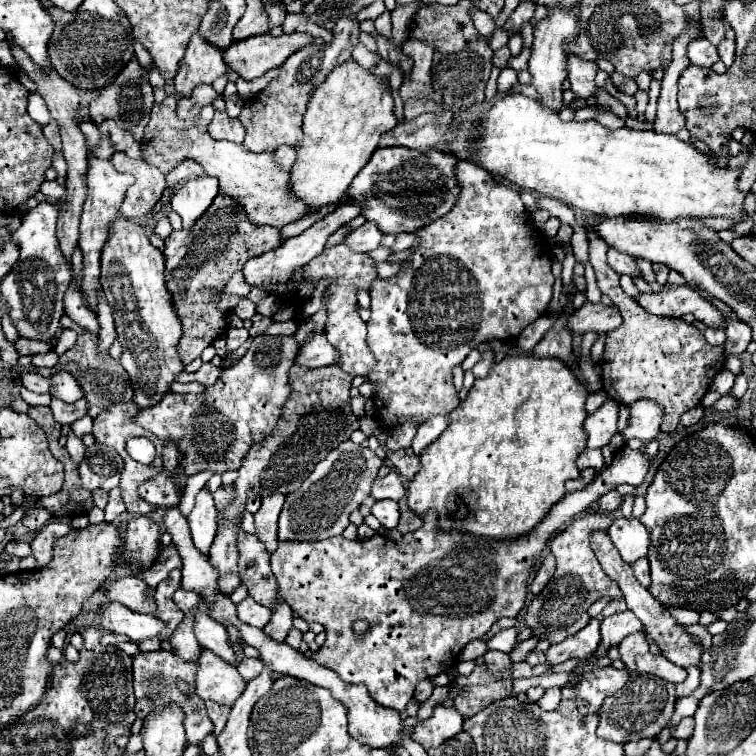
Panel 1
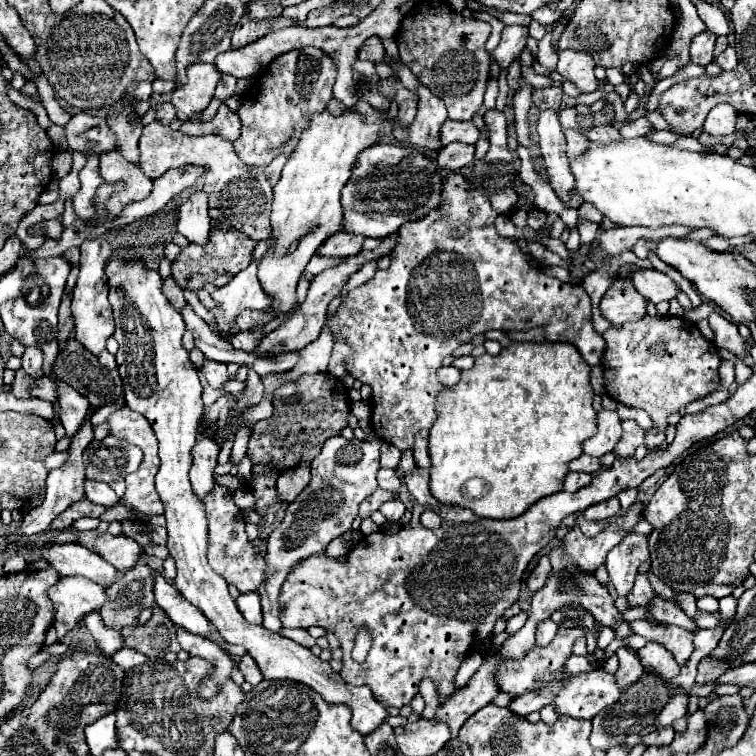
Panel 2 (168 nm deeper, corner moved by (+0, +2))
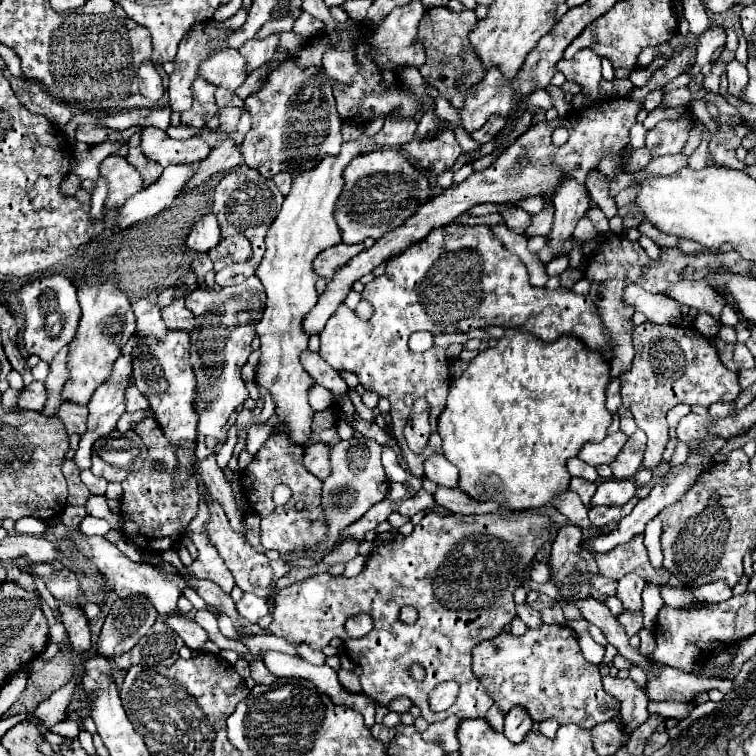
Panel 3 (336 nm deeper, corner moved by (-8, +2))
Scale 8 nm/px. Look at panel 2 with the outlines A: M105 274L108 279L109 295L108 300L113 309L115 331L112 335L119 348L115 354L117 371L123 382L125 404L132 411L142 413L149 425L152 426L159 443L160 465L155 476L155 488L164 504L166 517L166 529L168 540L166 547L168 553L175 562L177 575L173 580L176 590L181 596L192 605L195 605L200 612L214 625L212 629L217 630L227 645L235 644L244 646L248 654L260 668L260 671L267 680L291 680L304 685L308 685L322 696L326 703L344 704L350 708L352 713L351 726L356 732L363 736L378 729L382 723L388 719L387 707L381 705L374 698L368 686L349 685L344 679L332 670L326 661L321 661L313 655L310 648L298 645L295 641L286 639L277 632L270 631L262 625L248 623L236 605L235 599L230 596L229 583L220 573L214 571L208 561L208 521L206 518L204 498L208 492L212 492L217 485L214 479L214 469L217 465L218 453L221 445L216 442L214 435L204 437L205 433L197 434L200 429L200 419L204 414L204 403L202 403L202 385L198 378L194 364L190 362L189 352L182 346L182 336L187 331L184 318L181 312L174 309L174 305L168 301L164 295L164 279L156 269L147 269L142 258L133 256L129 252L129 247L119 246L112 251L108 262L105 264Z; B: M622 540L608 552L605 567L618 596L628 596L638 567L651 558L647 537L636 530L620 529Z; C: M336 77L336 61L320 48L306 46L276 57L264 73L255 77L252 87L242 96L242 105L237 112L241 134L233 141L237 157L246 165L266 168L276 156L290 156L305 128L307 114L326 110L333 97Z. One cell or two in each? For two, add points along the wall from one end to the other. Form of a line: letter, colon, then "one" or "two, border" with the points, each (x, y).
A: two, border (197, 434), (190, 451), (192, 461), (188, 477), (193, 493), (202, 502)
B: one
C: one

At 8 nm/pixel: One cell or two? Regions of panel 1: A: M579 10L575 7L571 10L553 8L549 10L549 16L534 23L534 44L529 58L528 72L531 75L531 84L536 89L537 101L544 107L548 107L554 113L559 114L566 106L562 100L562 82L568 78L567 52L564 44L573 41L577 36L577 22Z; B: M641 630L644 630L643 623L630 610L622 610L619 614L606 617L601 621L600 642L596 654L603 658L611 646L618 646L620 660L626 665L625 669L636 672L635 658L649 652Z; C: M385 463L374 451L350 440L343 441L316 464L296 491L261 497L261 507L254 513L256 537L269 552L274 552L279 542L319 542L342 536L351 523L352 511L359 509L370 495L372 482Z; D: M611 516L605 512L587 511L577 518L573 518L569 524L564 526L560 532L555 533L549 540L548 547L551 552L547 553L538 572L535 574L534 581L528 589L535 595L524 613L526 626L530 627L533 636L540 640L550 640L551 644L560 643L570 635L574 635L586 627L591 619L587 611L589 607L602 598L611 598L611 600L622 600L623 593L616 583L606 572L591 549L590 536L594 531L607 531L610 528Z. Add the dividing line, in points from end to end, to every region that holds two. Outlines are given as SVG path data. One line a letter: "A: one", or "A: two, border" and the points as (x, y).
A: one
B: two, border (640, 631), (637, 630), (628, 634), (618, 646)
C: two, border (287, 494), (276, 523), (276, 538), (279, 541)
D: two, border (551, 551), (555, 558), (555, 569), (537, 596)

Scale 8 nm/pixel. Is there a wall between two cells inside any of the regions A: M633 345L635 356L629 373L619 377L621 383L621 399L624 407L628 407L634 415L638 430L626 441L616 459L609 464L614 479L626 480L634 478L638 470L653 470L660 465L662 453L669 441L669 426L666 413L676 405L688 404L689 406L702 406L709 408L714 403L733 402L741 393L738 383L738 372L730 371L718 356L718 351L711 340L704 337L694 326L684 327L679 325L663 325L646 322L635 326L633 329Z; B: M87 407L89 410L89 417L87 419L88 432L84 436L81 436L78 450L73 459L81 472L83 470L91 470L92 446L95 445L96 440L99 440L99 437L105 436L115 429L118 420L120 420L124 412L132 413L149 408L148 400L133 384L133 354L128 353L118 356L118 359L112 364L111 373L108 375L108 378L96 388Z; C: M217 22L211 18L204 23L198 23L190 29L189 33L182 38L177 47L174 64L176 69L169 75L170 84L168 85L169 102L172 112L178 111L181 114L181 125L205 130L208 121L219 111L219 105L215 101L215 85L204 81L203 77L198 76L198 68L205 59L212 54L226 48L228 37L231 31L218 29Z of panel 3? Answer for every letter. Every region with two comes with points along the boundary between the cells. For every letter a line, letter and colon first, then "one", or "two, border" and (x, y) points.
A: two, border (638, 429), (645, 434), (646, 438), (640, 466), (642, 468)
B: two, border (133, 384), (124, 394), (125, 411)
C: two, border (197, 75), (190, 85), (191, 107), (180, 113)

